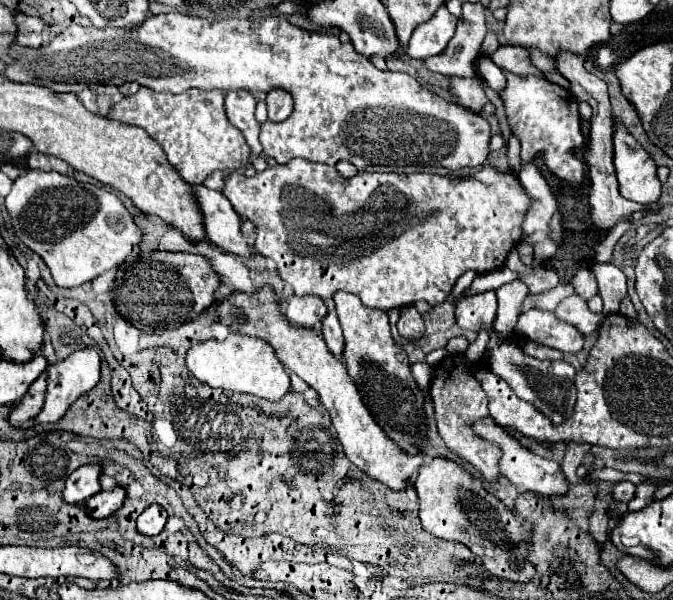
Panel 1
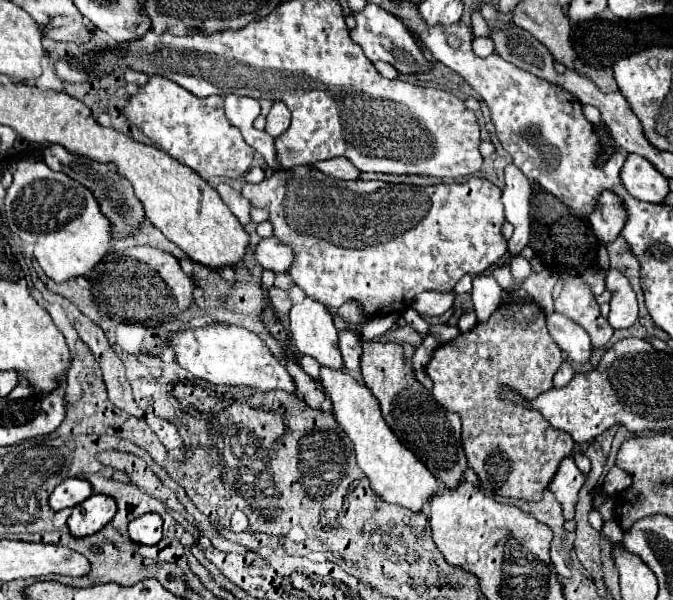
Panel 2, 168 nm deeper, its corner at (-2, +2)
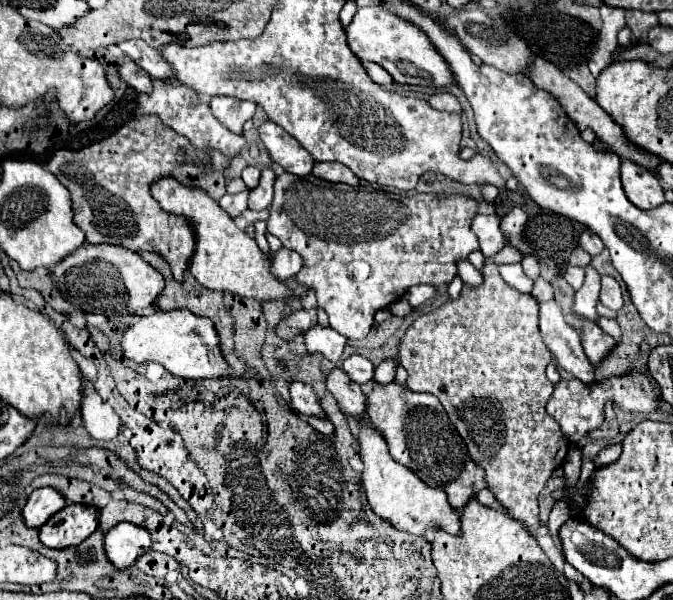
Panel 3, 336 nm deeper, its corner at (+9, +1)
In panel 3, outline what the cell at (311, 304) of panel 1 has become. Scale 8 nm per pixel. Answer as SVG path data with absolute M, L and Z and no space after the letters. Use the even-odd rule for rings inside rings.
M334 367L326 377L326 387L336 397L346 417L362 419L362 413L366 409L366 395L362 393L360 385L352 383L352 379L342 369Z

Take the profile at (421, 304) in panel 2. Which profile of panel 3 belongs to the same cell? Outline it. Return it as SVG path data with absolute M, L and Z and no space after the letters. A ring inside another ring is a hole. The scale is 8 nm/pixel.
M402 297L400 301L396 301L396 305L390 305L390 311L392 311L396 317L402 317L402 319L404 319L404 317L408 317L414 309L412 309L412 305Z

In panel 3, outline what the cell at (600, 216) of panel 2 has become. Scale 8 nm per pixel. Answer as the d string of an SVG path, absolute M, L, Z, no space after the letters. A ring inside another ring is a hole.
M588 229L580 235L580 247L582 247L584 251L588 251L590 255L598 255L598 253L604 249L602 239L600 239L596 233L588 231Z

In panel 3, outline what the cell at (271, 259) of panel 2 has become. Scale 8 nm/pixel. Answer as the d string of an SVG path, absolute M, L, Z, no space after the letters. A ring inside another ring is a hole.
M282 247L272 255L270 273L278 279L290 279L292 275L296 275L296 271L300 271L300 265L302 265L302 257L296 251Z

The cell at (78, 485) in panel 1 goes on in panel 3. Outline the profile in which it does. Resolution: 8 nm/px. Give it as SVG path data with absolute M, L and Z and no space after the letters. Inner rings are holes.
M52 487L34 489L22 509L22 517L28 527L42 527L54 513L66 507L66 499Z

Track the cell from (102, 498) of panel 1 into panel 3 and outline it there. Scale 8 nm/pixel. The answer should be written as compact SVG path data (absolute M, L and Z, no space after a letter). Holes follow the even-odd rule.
M66 505L40 527L40 541L54 549L80 545L98 527L98 517L94 505Z

